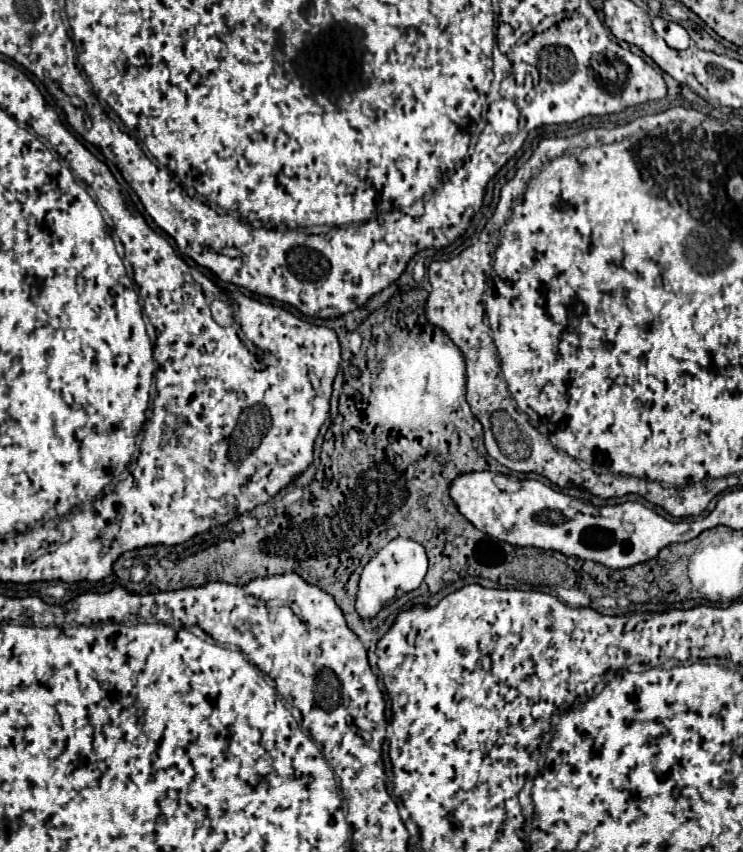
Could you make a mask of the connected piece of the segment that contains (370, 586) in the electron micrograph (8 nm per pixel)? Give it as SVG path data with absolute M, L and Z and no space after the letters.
M396 538L392 542L388 542L366 566L360 578L360 588L358 588L358 596L356 596L356 610L362 618L372 618L374 614L378 614L384 606L388 606L390 602L394 602L396 598L400 598L400 592L412 592L420 586L420 582L424 580L428 570L428 554L424 550L424 546L416 540L408 540L408 538Z

